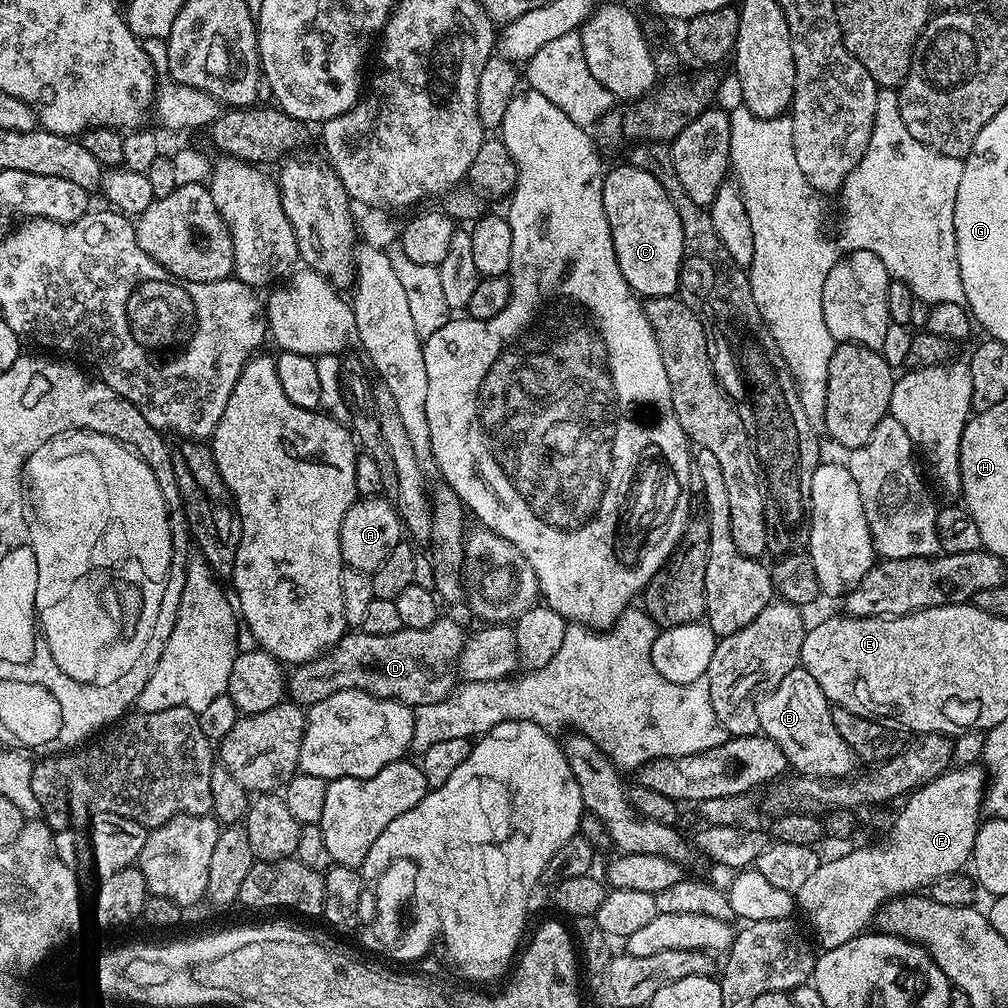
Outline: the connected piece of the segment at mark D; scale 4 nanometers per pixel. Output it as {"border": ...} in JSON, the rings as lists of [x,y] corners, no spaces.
{"border":[[[441,618],[426,630],[402,627],[394,634],[381,636],[349,630],[333,648],[291,669],[286,680],[287,695],[301,706],[317,704],[330,694],[338,694],[338,690],[351,688],[401,700],[409,706],[442,702],[458,684],[458,661],[466,643],[464,626],[461,621]]]}

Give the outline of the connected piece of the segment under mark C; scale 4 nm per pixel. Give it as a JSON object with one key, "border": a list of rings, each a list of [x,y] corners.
{"border":[[[621,162],[617,168],[609,167],[604,174],[602,206],[606,206],[606,222],[610,222],[610,238],[614,238],[614,254],[618,258],[622,278],[626,278],[633,292],[641,298],[677,295],[680,267],[684,261],[682,222],[678,218],[674,202],[670,202],[658,178],[654,178],[654,174],[646,174],[646,170],[638,170],[638,166],[627,162]]]}

